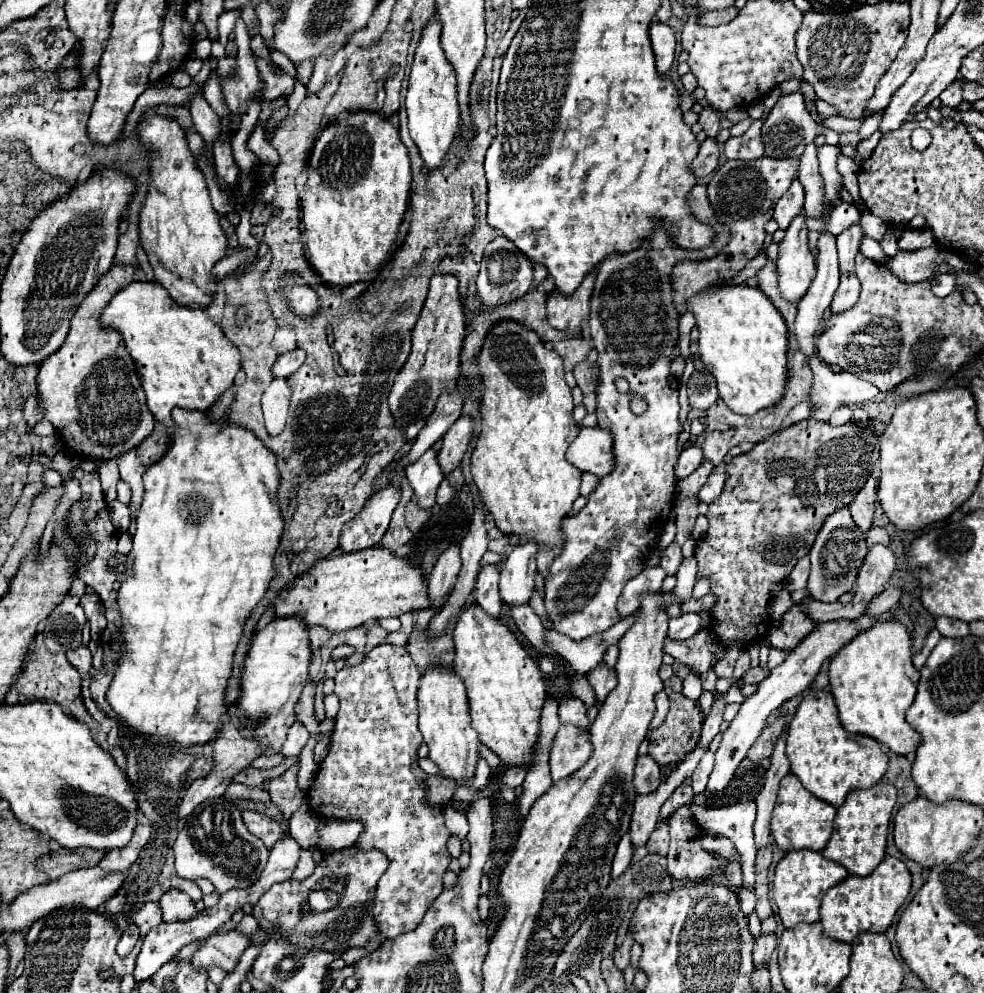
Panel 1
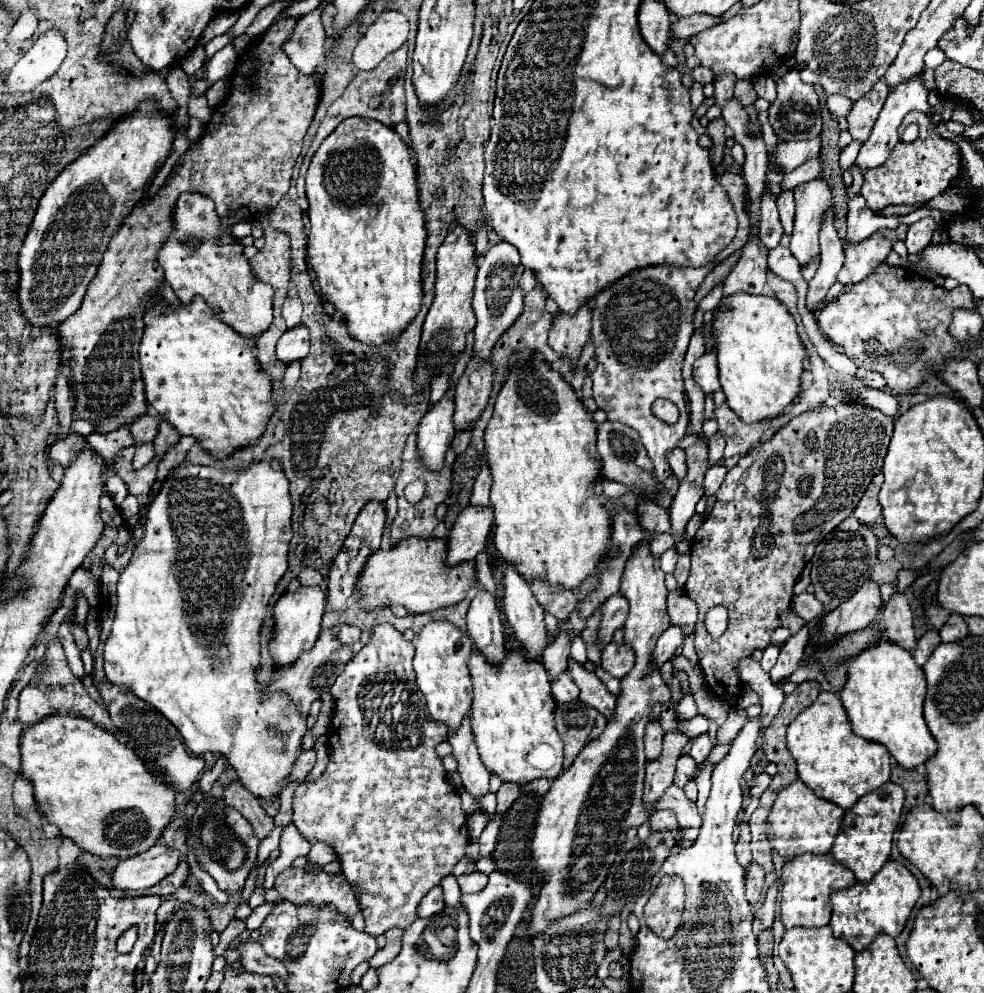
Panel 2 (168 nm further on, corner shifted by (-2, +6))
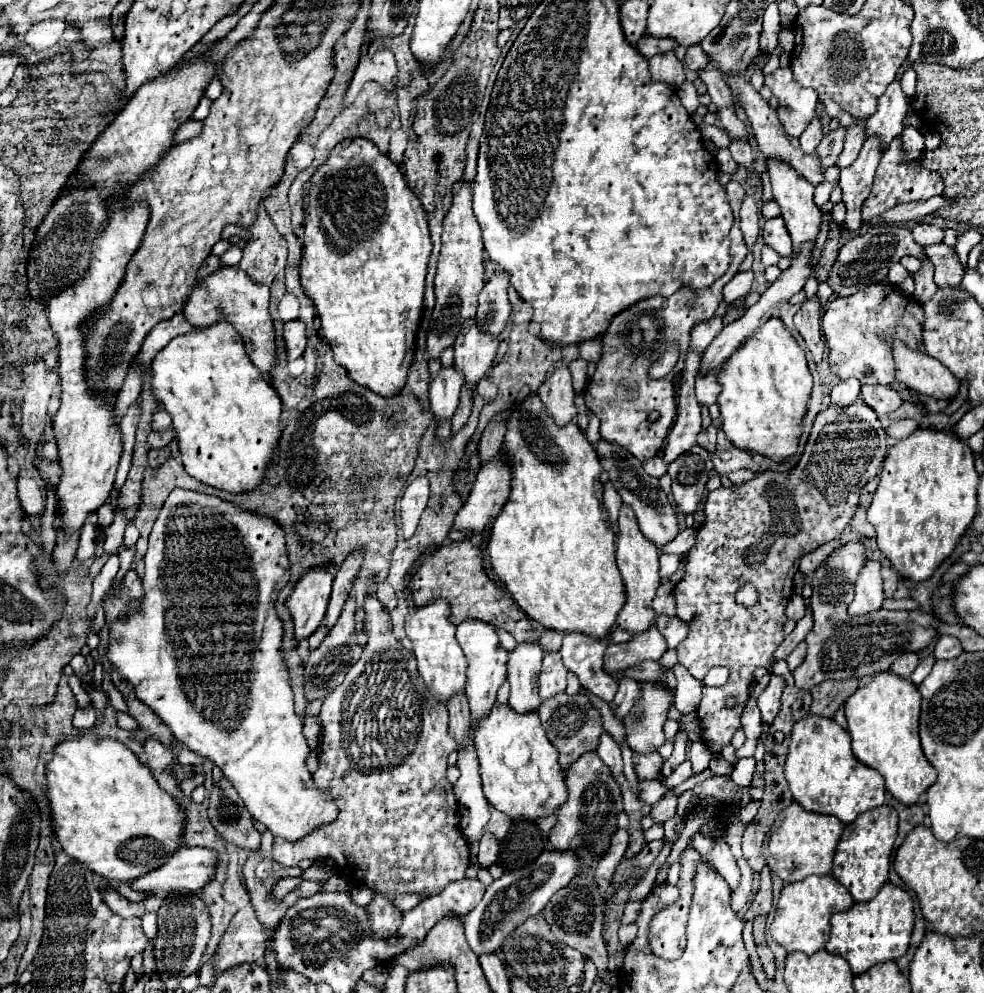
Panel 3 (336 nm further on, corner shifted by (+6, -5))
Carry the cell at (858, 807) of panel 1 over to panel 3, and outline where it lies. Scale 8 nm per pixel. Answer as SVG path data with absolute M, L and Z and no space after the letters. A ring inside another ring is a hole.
M879 806L861 814L855 822L845 826L839 840L833 864L833 876L849 888L855 902L869 902L881 890L881 884L889 878L891 852L897 838L897 812L891 806Z

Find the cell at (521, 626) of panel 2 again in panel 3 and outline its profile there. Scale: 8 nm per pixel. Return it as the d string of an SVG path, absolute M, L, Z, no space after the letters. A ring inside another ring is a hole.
M519 644L509 654L509 706L519 714L537 712L541 706L541 698L537 694L537 680L541 672L541 646L539 644Z

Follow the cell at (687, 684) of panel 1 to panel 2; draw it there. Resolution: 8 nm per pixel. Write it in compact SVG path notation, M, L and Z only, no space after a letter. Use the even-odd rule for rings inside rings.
M691 691L683 695L683 699L681 699L679 707L677 707L677 715L681 719L691 719L691 717L697 715L697 703L695 703L695 697L693 697Z

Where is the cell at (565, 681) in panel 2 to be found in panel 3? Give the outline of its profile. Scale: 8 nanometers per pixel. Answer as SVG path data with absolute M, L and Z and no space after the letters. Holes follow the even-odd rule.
M547 652L543 656L543 670L539 676L541 700L547 700L549 696L555 696L559 692L565 692L565 676L567 676L567 668L561 662L561 654Z

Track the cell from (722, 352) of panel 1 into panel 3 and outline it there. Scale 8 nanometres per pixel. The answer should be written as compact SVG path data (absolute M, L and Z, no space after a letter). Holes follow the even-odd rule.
M771 318L769 322L765 322L761 328L757 328L751 340L745 340L737 348L737 352L733 352L723 372L719 374L719 382L723 386L719 394L719 408L721 408L721 418L723 418L721 428L735 448L751 452L751 454L763 454L775 464L783 464L785 460L797 454L799 438L803 434L801 426L807 414L813 378L807 368L803 348L795 342L793 334L785 328L785 324L779 318Z

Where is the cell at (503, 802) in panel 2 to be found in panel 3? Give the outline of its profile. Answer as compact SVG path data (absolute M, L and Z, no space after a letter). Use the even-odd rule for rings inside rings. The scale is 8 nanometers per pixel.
M485 834L485 838L481 838L481 848L479 848L479 856L477 856L479 868L489 868L489 866L497 864L499 854L501 854L501 850L499 850L497 842L493 842L491 834Z

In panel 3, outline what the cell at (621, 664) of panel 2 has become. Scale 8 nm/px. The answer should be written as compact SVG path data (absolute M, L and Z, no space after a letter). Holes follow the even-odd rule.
M653 624L653 628L645 632L645 636L633 636L629 642L607 646L605 668L609 672L621 672L635 664L641 664L643 660L659 660L665 654L665 650L667 642Z

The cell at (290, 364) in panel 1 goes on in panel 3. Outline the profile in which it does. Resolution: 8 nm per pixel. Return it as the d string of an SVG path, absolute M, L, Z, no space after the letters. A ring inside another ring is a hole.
M291 320L285 322L285 344L287 344L287 356L289 360L295 360L303 354L307 346L307 334L305 334L305 324L301 320Z

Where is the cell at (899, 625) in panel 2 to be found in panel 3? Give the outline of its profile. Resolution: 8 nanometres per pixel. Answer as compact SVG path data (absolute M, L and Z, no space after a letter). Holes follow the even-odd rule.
M901 654L901 656L895 660L895 664L891 666L891 672L897 674L899 678L909 678L911 672L917 668L917 664L919 664L917 654Z

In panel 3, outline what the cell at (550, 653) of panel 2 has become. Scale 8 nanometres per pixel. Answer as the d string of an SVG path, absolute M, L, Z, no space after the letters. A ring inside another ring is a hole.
M611 482L605 484L605 494L603 494L603 506L607 508L611 522L613 522L613 530L617 530L617 516L619 516L619 508L621 508L621 496L617 494L615 486Z

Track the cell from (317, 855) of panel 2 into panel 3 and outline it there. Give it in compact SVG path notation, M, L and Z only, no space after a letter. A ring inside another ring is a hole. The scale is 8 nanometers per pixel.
M310 879L303 880L300 883L300 888L296 888L286 895L286 904L290 907L300 898L307 898L316 894L319 891L321 882Z

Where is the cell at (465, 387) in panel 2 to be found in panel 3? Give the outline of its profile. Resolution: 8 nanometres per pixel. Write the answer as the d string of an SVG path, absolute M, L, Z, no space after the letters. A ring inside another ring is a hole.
M469 320L469 324L461 328L455 340L455 368L465 374L465 382L469 386L479 384L479 380L487 376L493 366L497 346L499 340L485 336L485 332L477 328L475 320Z

